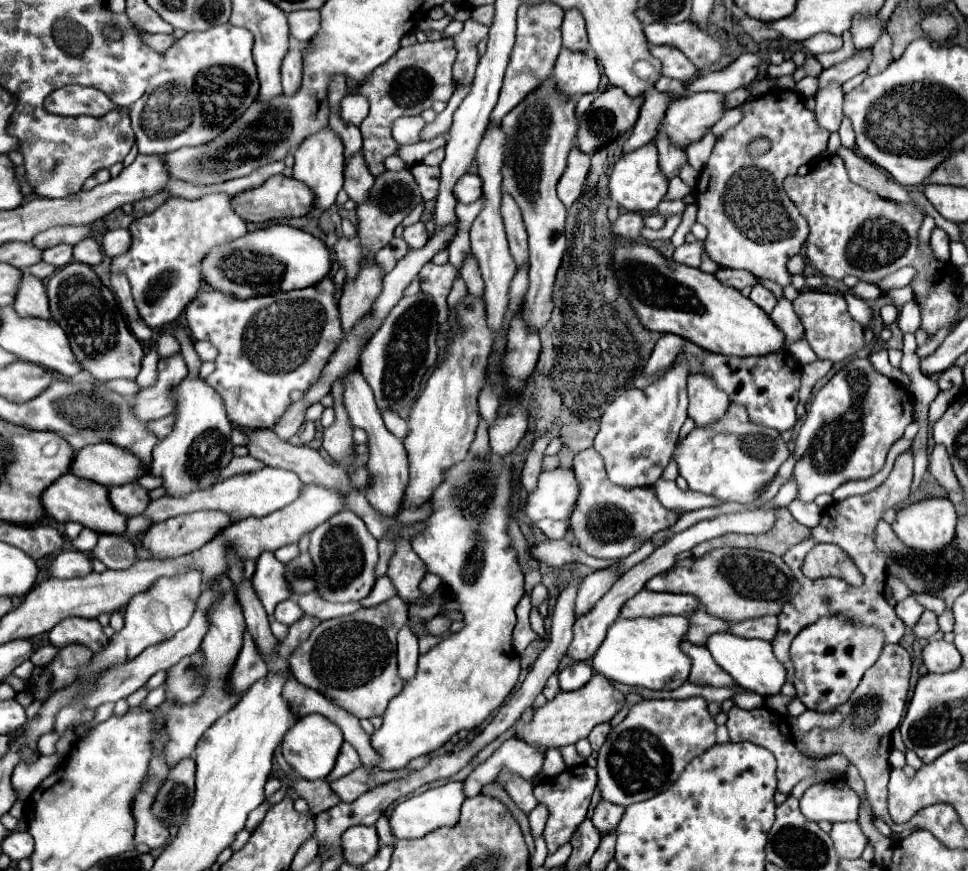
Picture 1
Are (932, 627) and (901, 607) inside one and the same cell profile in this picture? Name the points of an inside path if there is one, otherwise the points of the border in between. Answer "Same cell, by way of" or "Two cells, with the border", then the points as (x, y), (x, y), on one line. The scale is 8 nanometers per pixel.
Two cells, with the border (909, 631), (911, 627), (914, 624), (916, 624), (916, 622), (920, 619), (920, 616), (924, 613), (925, 609)

